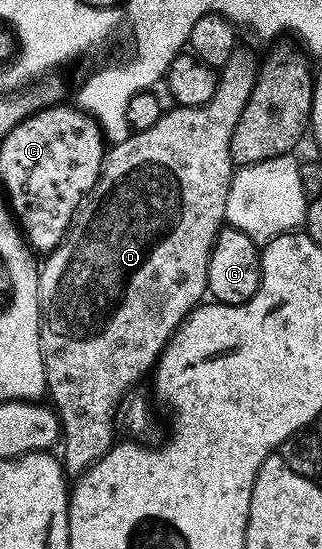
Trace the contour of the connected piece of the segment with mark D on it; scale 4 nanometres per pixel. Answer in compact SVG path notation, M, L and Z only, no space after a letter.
M236 51L228 59L226 65L221 66L220 76L218 78L218 86L216 91L212 95L212 99L208 99L208 103L204 103L200 107L184 107L179 105L177 107L170 107L163 112L160 119L156 119L156 123L152 123L152 127L148 127L148 131L140 131L139 133L131 132L130 137L123 139L119 145L110 145L106 158L102 160L102 173L98 176L98 182L95 183L93 191L86 194L79 210L74 214L74 221L70 224L70 231L66 234L66 239L53 249L52 252L45 254L44 260L41 262L38 271L38 302L40 303L40 311L42 312L42 322L40 323L40 347L42 348L42 358L44 359L44 375L46 376L46 391L49 400L52 402L53 408L58 414L58 420L60 422L60 433L64 438L64 445L66 441L66 454L61 454L60 460L62 468L71 478L77 479L86 472L87 469L93 467L94 464L102 458L103 455L109 449L116 444L116 436L114 437L114 416L119 416L120 405L118 409L118 400L141 379L142 376L147 376L150 370L153 370L154 366L158 363L158 358L162 356L163 349L166 348L167 343L173 337L174 333L178 329L182 321L187 315L197 307L200 302L207 296L208 290L206 288L206 280L208 279L208 263L210 262L210 252L214 246L214 240L217 239L219 231L224 227L226 220L226 208L228 207L228 191L230 190L230 184L234 178L236 172L236 166L232 161L231 155L229 155L229 143L232 142L232 133L236 127L237 120L241 117L241 112L244 111L245 105L249 101L249 97L253 93L253 87L255 84L256 76L256 63L253 63L253 57L248 53L242 53L242 51Z

